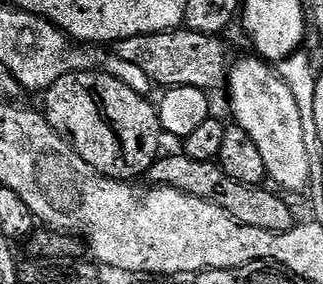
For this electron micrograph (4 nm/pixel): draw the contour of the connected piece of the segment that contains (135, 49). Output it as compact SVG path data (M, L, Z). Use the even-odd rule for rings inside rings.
M178 27L162 33L135 35L131 39L116 42L115 53L119 59L139 67L154 86L174 89L195 87L214 91L226 84L231 68L231 56L225 50L222 38L208 33L197 33L194 29Z

